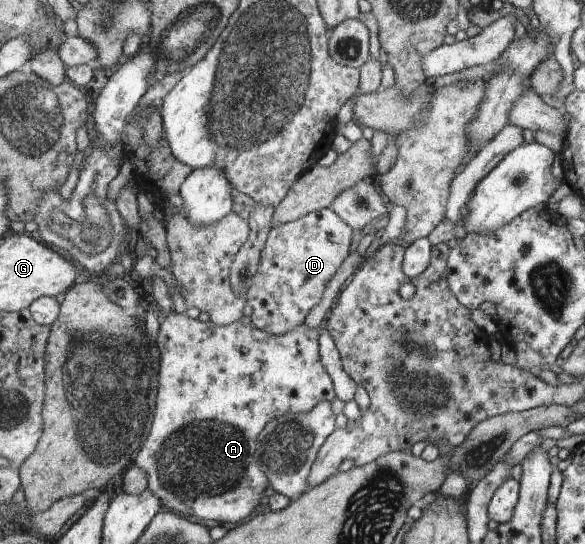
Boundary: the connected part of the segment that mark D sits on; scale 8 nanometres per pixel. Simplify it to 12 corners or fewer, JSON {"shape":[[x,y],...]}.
{"shape":[[331,208],[274,227],[248,293],[251,325],[301,327],[349,257]]}

